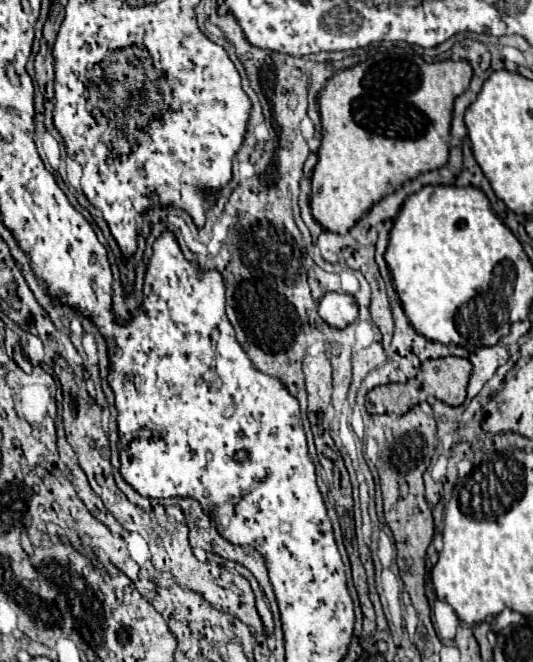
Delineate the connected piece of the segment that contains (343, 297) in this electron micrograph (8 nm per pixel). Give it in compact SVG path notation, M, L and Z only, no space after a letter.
M325 293L319 303L319 315L331 327L345 327L357 317L357 303L347 293Z

